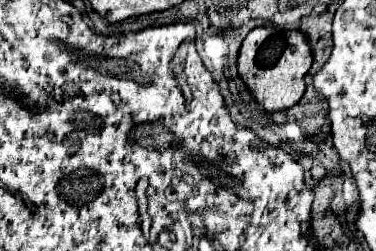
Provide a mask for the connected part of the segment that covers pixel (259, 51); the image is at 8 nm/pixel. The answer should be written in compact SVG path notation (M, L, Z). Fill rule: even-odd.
M256 27L244 39L236 65L238 75L252 93L254 103L258 103L268 113L286 111L304 95L304 75L312 65L312 51L300 31Z

